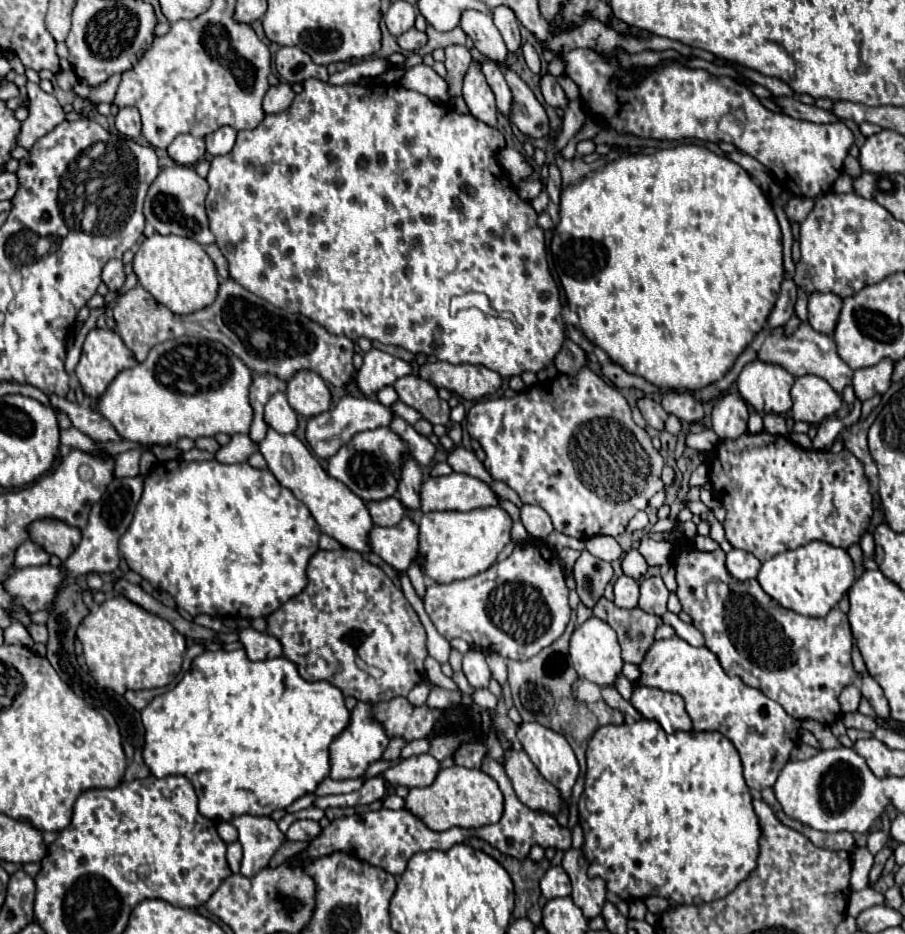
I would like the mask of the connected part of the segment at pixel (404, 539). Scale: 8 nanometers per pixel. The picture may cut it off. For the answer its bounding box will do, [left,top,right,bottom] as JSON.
[367,518,419,570]

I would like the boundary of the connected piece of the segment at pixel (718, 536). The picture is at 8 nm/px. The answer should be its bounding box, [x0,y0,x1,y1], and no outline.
[708,511,725,543]

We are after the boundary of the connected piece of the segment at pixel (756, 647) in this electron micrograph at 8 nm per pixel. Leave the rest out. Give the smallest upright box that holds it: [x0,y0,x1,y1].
[673,538,855,726]

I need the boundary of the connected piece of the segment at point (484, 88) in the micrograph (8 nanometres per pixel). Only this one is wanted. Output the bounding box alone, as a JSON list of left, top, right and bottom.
[463,62,497,126]

